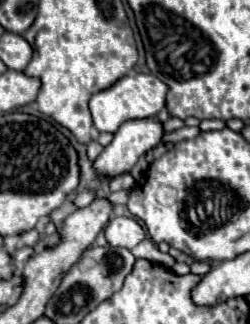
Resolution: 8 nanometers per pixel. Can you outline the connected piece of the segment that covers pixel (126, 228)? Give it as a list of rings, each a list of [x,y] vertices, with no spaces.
[[[127,216],[113,218],[105,228],[107,242],[111,246],[123,246],[123,248],[135,248],[141,240],[145,240],[143,226]]]

